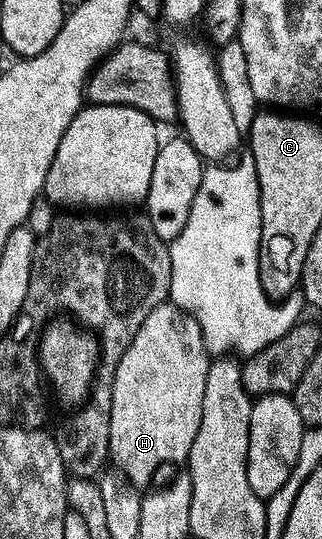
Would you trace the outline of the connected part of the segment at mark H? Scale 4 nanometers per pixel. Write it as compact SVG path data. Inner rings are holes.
M173 304L156 308L140 328L132 348L120 360L114 377L110 415L110 462L113 469L121 474L135 488L150 488L155 485L154 477L162 466L171 462L174 466L185 467L190 461L192 444L200 436L200 420L204 416L204 388L208 388L208 372L212 365L212 355L200 324L193 314Z

